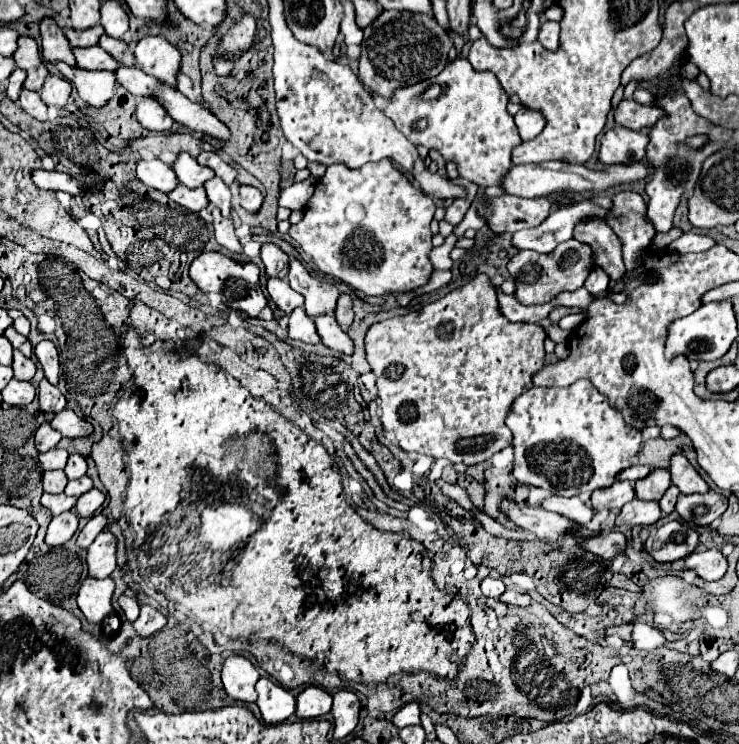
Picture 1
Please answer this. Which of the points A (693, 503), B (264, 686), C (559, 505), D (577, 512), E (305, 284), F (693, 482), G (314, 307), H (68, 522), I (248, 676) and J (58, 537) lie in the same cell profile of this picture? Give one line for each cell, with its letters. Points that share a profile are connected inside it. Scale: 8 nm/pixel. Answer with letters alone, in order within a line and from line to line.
A
B
C D
E G
F
H J
I

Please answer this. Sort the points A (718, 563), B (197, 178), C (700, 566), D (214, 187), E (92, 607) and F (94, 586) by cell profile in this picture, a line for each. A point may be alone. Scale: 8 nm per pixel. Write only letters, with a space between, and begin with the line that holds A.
A C
B
D
E F

